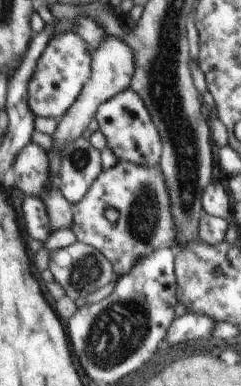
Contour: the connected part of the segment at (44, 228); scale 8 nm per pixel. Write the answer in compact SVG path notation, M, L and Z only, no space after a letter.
M26 195L21 209L23 210L23 223L25 223L27 233L33 239L37 239L43 244L46 243L53 229L51 229L51 223L49 223L45 203L41 201L40 197Z

